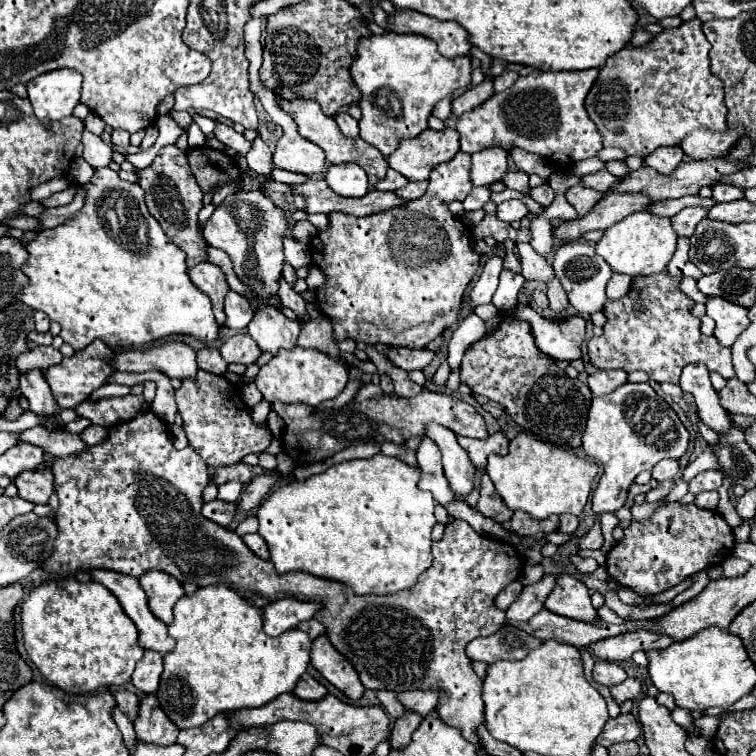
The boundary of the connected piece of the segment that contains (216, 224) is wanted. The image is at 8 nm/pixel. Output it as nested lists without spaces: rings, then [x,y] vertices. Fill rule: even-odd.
[[[235,192],[223,200],[203,226],[203,238],[213,248],[229,254],[235,276],[247,286],[253,296],[251,308],[257,314],[263,306],[269,306],[271,296],[279,296],[279,282],[283,278],[283,238],[289,232],[285,212],[275,206],[263,192]]]

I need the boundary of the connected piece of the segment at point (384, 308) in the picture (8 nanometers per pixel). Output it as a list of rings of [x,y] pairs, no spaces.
[[[457,152],[453,160],[439,164],[431,172],[429,188],[417,200],[361,218],[345,212],[329,214],[329,228],[311,238],[309,252],[313,264],[327,274],[323,294],[319,288],[315,298],[319,310],[333,324],[333,340],[337,344],[351,338],[365,344],[383,342],[391,347],[421,350],[459,320],[459,306],[463,304],[463,294],[479,268],[479,254],[471,248],[471,228],[449,212],[447,202],[465,200],[471,188],[471,156]]]

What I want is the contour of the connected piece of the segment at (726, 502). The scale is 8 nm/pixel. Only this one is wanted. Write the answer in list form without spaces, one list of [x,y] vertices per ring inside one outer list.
[[[722,470],[725,474],[725,478],[723,480],[723,486],[719,488],[718,493],[720,496],[717,512],[723,516],[725,521],[732,527],[735,528],[742,523],[742,519],[735,512],[733,505],[730,502],[728,488],[731,481],[731,477],[727,474],[726,471]]]

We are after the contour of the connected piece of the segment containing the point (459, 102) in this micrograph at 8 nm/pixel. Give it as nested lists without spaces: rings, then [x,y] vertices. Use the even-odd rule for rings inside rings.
[[[485,80],[485,82],[481,82],[479,86],[473,86],[473,88],[467,90],[463,96],[459,96],[459,98],[453,100],[453,114],[455,114],[457,118],[461,118],[465,112],[469,112],[469,110],[481,106],[483,102],[487,102],[493,94],[495,94],[493,82],[491,82],[491,80]]]

